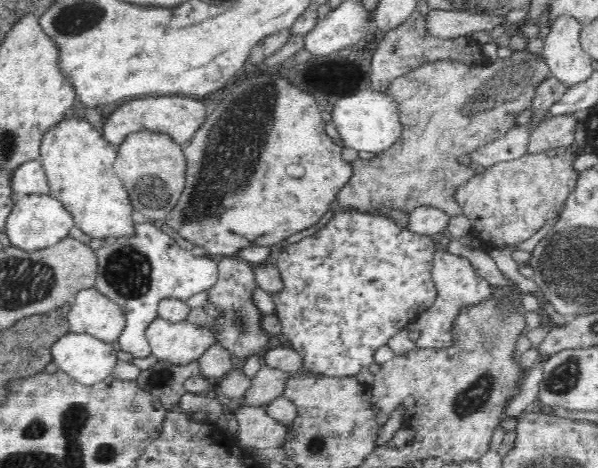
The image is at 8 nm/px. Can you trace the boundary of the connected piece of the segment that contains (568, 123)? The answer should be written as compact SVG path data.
M574 113L544 119L532 128L527 140L528 153L553 153L555 148L570 148L575 142L578 121Z

